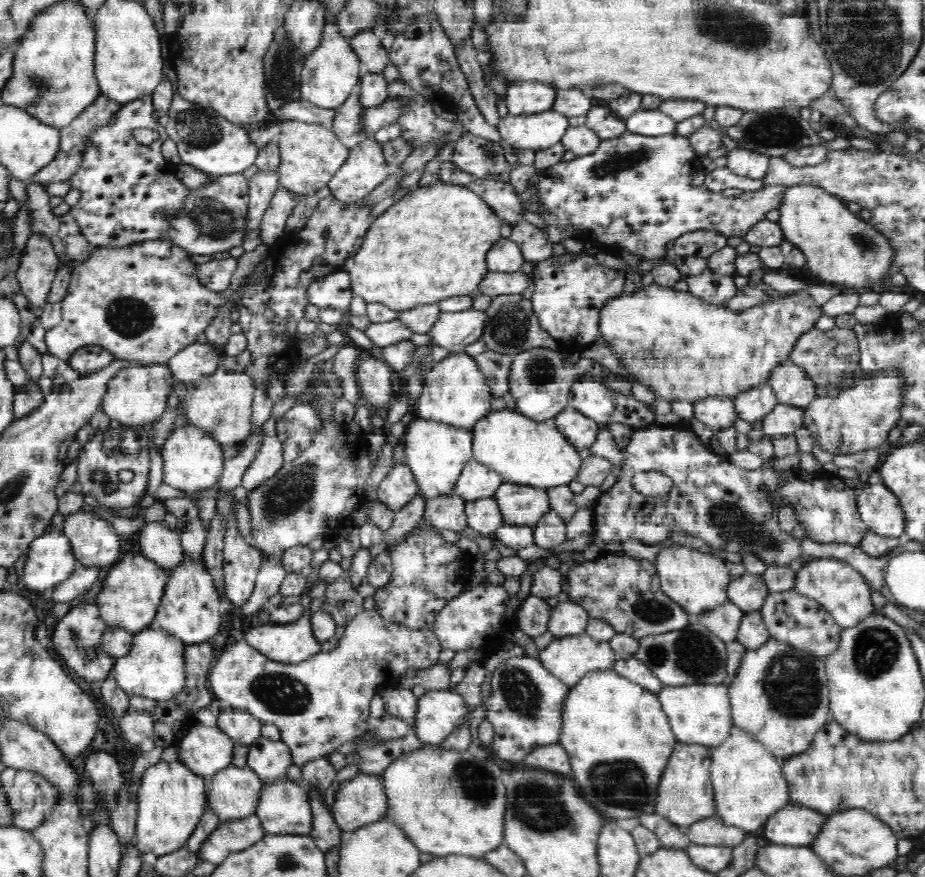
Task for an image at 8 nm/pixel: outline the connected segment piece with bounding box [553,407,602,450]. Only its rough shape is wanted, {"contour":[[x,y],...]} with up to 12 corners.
{"contour":[[567,407],[553,419],[577,450],[596,442],[601,426]]}

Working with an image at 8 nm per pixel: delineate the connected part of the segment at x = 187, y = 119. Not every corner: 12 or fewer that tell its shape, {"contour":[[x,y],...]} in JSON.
{"contour":[[173,98],[181,162],[216,177],[254,166],[248,127]]}

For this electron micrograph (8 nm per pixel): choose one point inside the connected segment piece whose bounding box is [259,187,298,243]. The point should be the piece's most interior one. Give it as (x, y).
(273, 224)

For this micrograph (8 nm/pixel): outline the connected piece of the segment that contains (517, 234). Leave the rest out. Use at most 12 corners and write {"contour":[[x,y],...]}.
{"contour":[[525,219],[512,227],[509,239],[520,246],[526,261],[553,255],[550,242]]}

